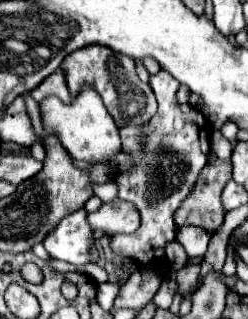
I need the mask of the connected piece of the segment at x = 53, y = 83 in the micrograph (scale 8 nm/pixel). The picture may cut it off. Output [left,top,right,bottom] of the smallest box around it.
[31,70,71,102]

